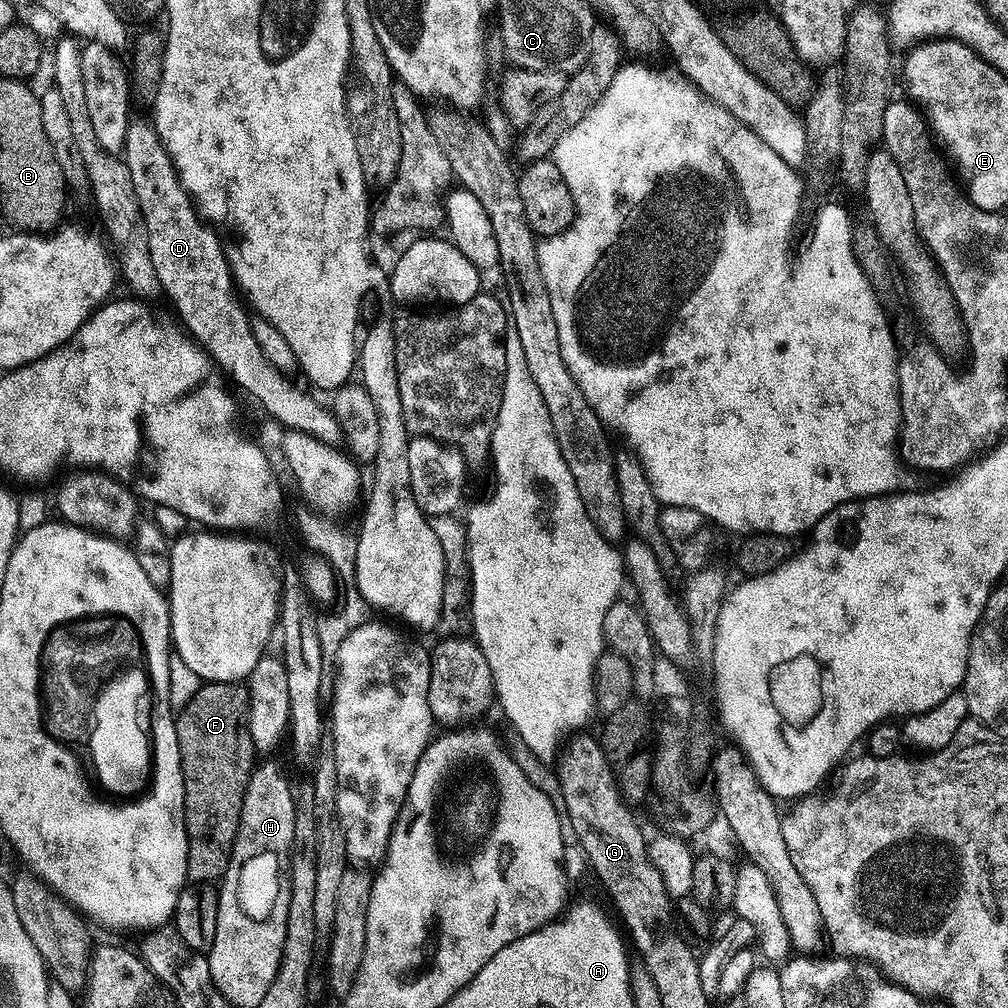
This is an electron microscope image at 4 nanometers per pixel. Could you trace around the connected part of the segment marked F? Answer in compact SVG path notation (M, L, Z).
M201 683L198 694L175 713L184 779L184 825L188 835L188 879L197 884L223 877L234 850L242 802L258 760L250 738L250 698L243 683Z

